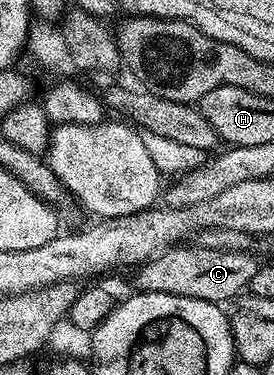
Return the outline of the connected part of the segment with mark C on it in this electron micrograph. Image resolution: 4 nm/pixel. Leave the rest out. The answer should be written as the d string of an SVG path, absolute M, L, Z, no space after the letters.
M178 244L158 254L136 271L136 289L147 294L163 292L171 296L226 304L248 287L258 265L258 259L253 259L245 250L212 250L196 244Z

